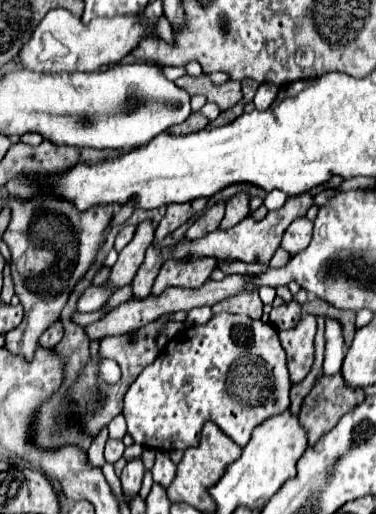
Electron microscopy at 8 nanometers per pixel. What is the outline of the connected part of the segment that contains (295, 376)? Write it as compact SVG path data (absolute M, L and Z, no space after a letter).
M303 316L295 328L279 332L281 346L287 352L287 368L291 384L299 384L313 366L315 332L317 332L315 316Z

